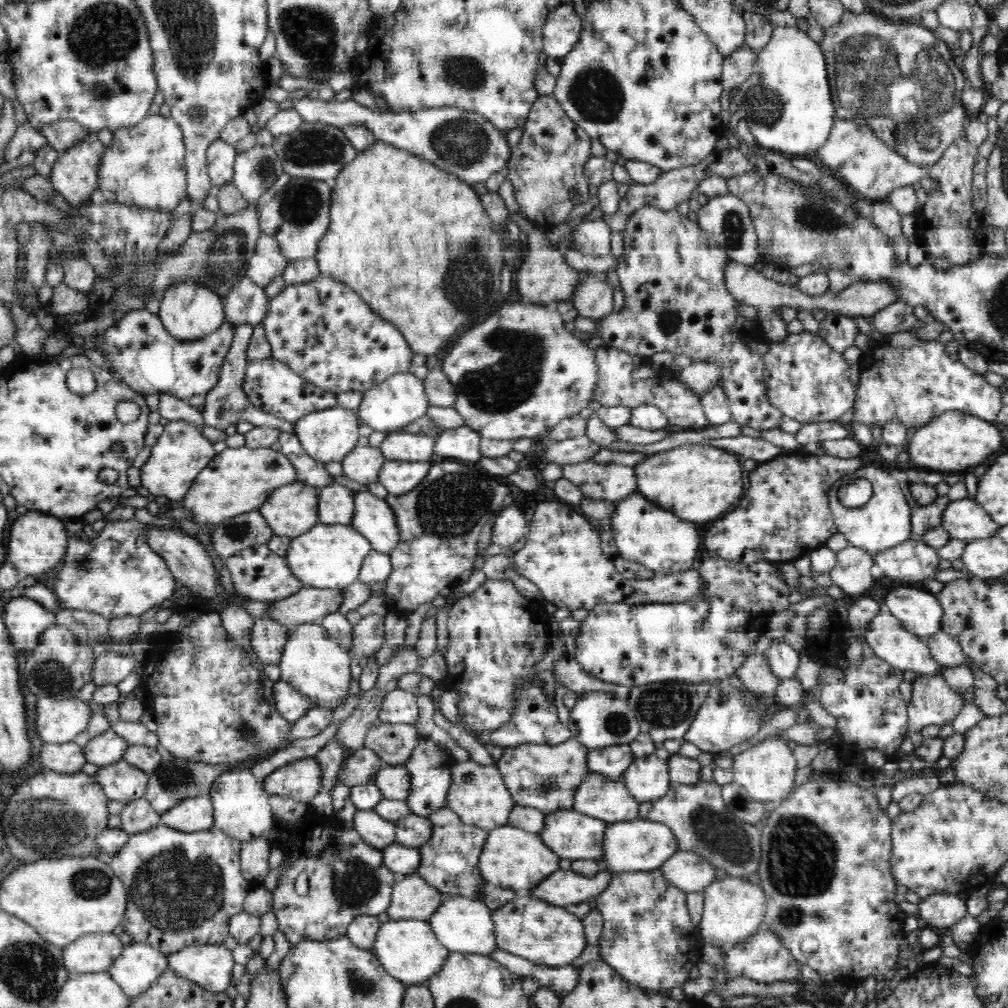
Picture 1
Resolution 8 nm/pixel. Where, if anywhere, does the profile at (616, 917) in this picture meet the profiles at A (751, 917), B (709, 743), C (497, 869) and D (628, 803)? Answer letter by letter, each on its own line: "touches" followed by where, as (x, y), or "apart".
A: touches (700, 933)
B: apart
C: apart
D: apart

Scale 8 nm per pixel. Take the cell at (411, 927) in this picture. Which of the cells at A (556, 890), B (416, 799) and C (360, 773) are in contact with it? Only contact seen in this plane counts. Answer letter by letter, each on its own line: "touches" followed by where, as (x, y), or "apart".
A: apart
B: apart
C: apart

